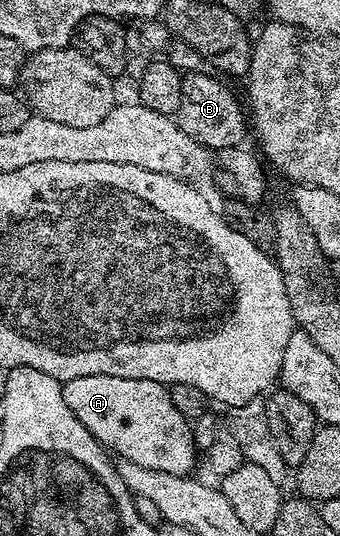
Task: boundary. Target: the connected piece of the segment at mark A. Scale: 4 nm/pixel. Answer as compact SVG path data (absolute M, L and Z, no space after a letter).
M84 375L65 382L62 394L64 395L64 403L68 403L68 407L72 407L72 415L76 415L76 419L80 419L80 423L84 423L84 427L88 427L88 431L92 431L94 438L100 444L105 445L111 454L117 455L119 453L117 456L121 460L140 463L140 467L148 467L152 471L168 471L168 475L180 475L181 477L187 476L193 470L190 469L194 465L194 433L190 430L191 422L184 415L180 415L180 411L176 411L167 386L148 379L120 379L116 375Z

